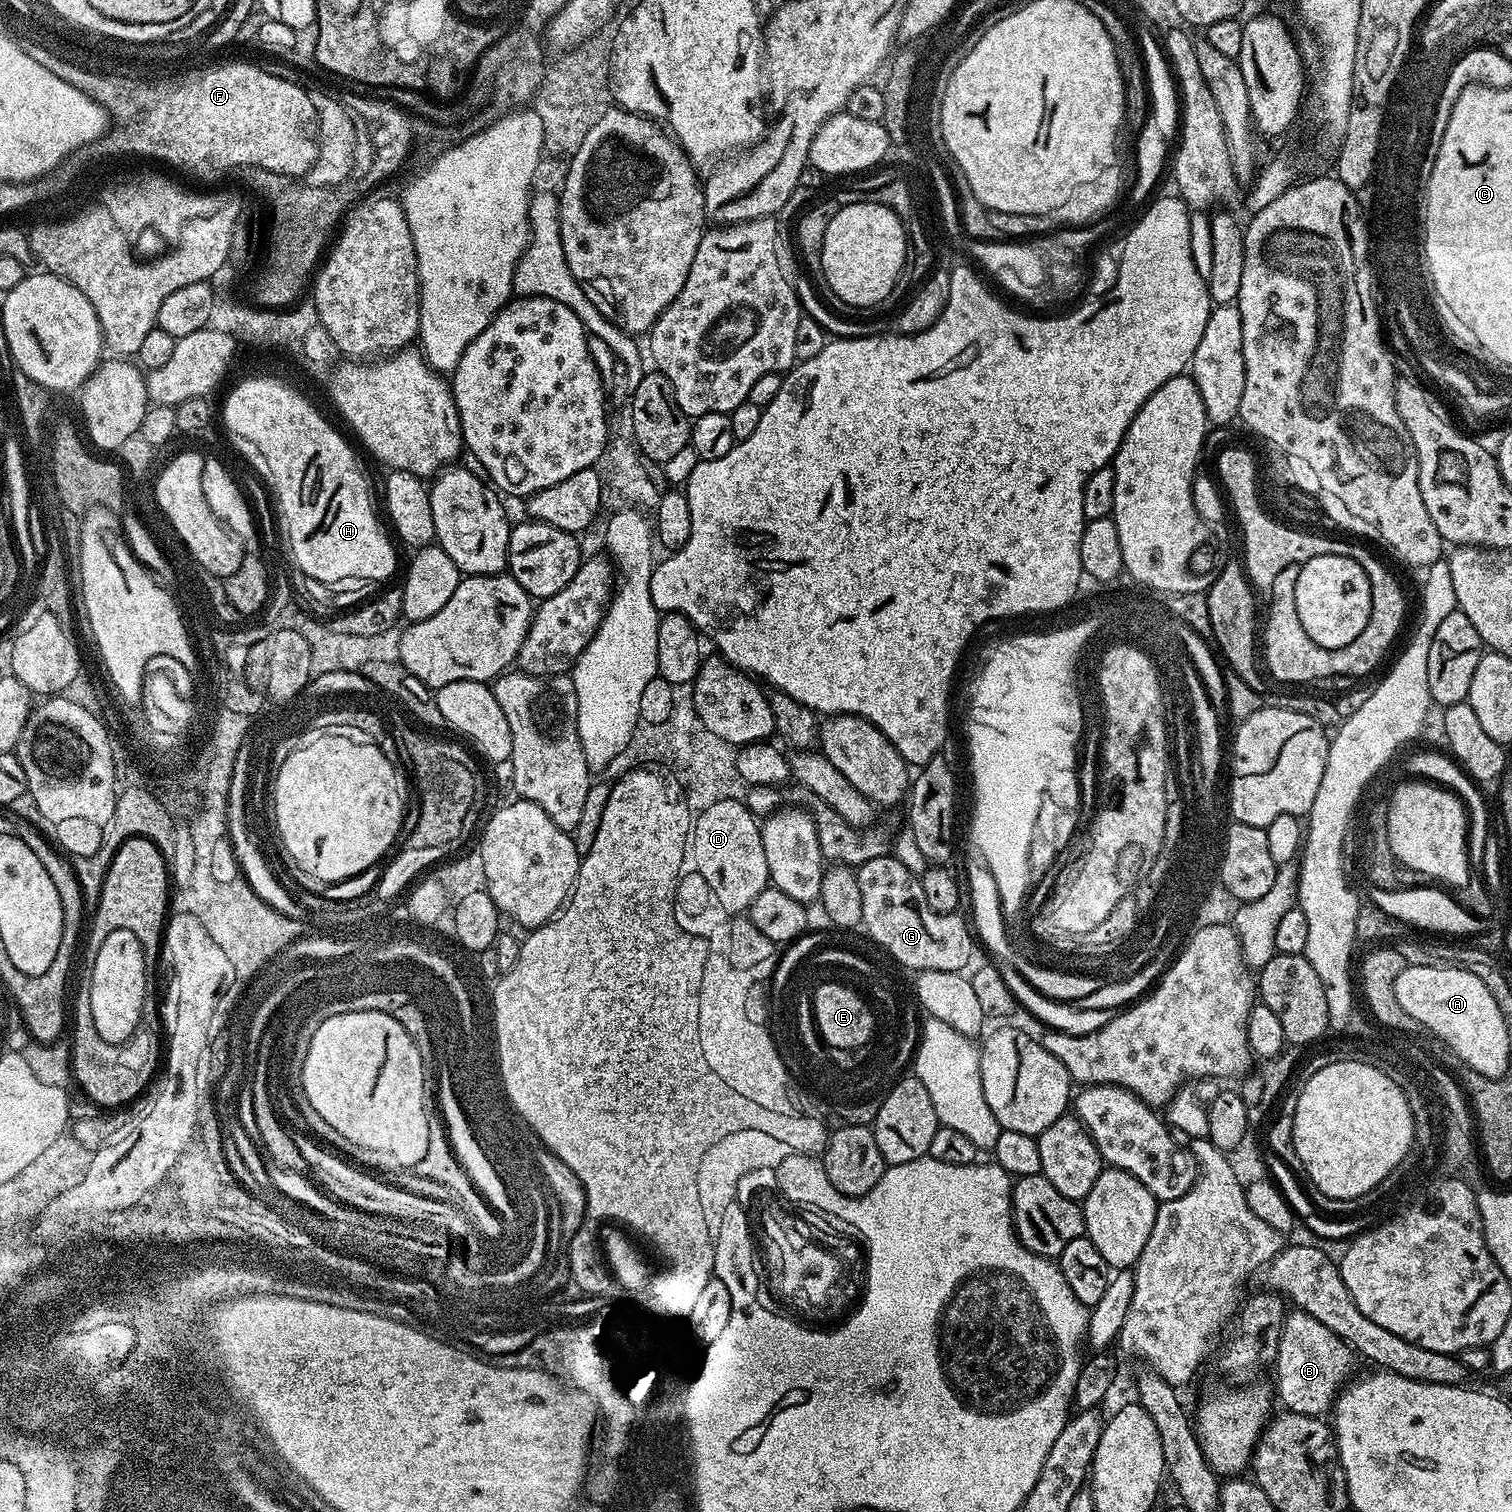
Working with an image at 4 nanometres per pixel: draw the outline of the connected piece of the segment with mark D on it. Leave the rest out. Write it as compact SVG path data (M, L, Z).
M743 799L714 802L705 812L695 817L690 837L690 860L696 863L702 879L713 892L715 903L726 906L729 914L744 914L762 890L769 887L766 850L762 846L762 834L757 817L753 816Z

